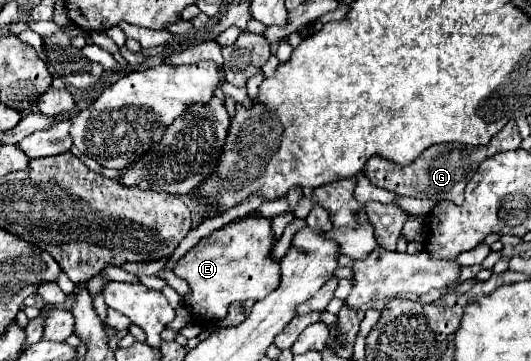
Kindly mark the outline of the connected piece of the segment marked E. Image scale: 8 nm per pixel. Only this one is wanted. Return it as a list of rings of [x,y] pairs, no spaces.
[[[259,213],[227,223],[215,229],[209,237],[203,237],[191,247],[175,265],[175,275],[185,279],[191,287],[191,295],[185,297],[187,309],[199,321],[219,321],[227,315],[227,307],[233,301],[265,299],[269,291],[281,283],[281,263],[273,259],[275,233],[271,219]]]

